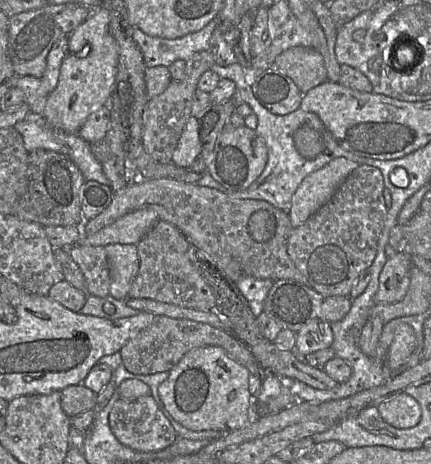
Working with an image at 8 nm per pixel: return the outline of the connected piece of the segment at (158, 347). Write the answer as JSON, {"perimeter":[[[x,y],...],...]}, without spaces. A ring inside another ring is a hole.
{"perimeter":[[[164,315],[155,316],[154,320],[120,350],[123,365],[134,374],[152,375],[169,372],[183,356],[198,347],[215,345],[224,348],[234,359],[244,365],[251,374],[252,395],[257,396],[257,388],[263,379],[263,369],[248,346],[231,332],[213,327],[209,324],[189,319],[171,318]]]}

